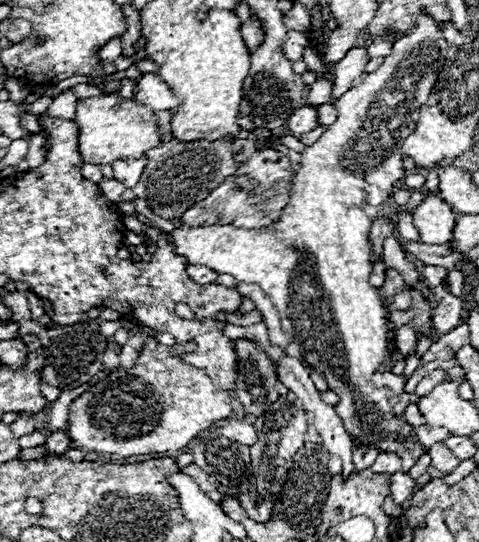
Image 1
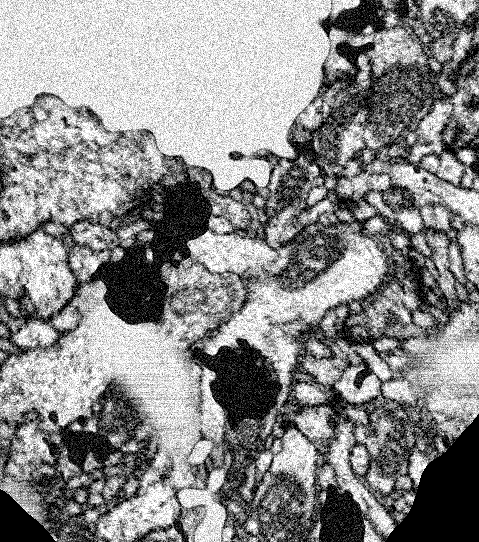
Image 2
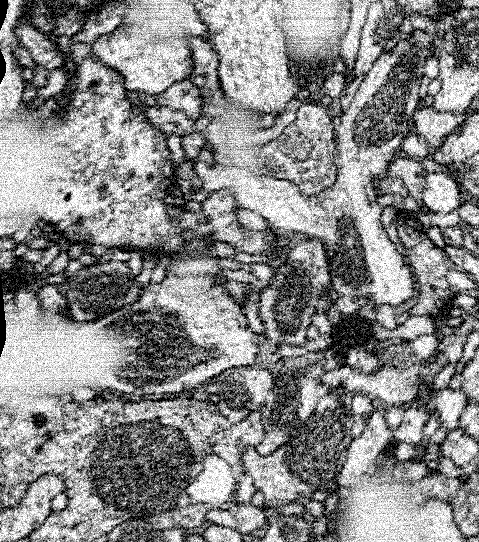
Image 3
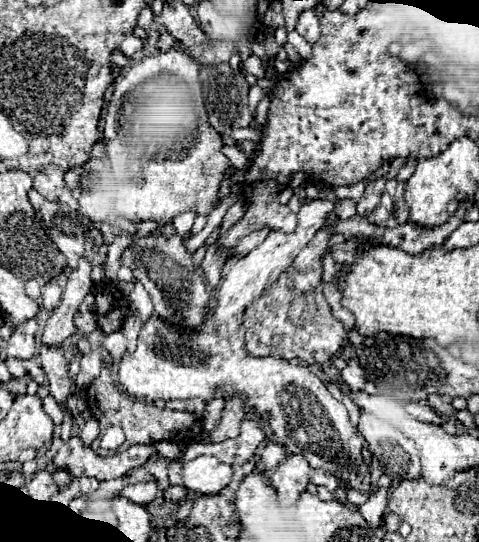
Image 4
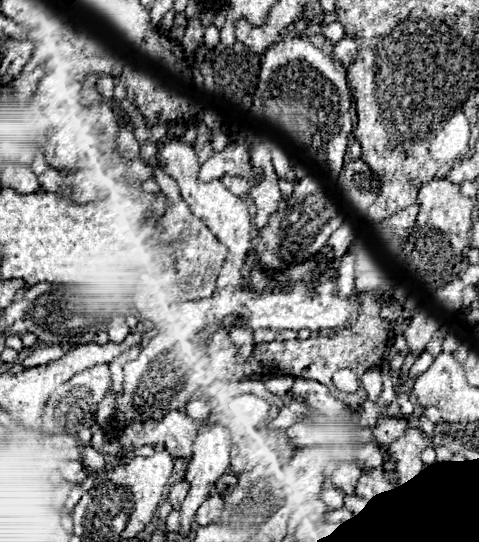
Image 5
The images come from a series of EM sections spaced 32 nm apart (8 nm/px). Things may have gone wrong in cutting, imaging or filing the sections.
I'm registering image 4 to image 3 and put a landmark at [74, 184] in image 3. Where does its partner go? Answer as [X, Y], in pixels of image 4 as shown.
[339, 95]

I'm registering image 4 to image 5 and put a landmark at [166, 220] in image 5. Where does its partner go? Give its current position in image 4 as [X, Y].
[312, 270]

